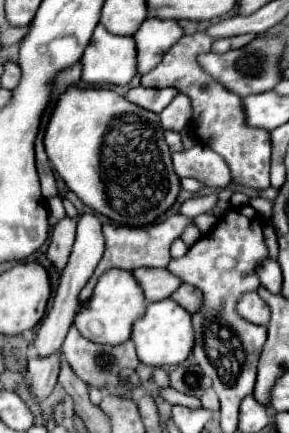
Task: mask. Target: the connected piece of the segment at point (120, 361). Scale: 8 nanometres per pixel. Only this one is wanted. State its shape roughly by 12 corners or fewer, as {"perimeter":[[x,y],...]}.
{"perimeter":[[72,325],[62,345],[72,371],[104,387],[140,361],[134,343],[96,345]]}

